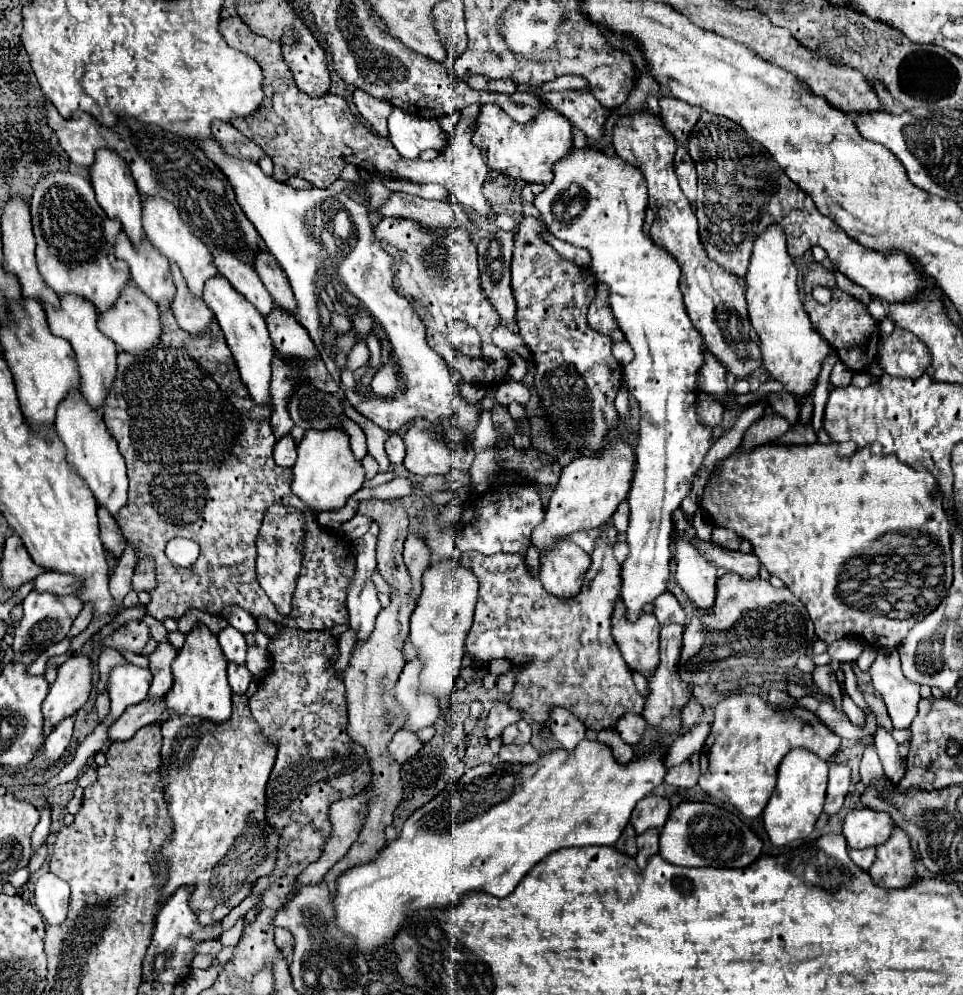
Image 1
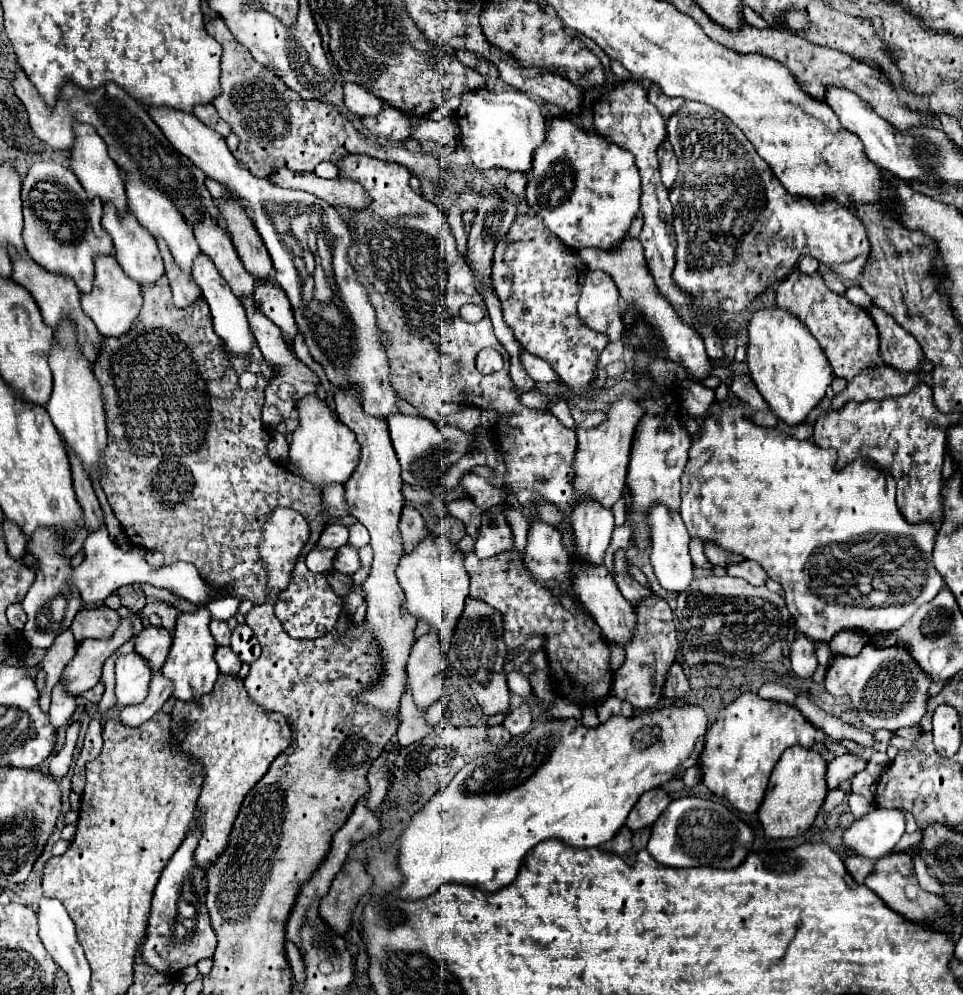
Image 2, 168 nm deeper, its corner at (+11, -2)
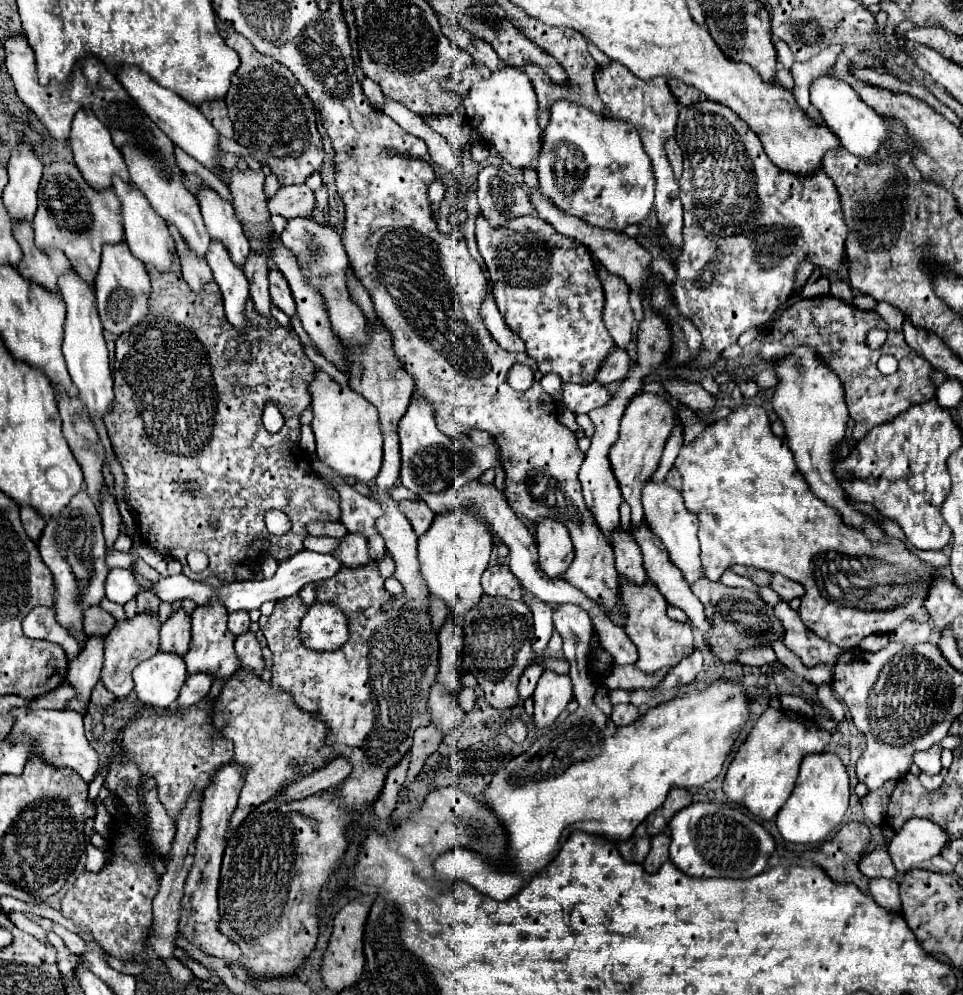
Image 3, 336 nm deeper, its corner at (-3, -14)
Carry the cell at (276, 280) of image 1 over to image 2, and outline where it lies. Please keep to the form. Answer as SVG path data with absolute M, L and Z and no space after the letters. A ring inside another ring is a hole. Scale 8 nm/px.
M218 200L222 204L222 218L226 220L226 230L232 236L232 244L244 264L244 268L256 280L268 280L272 268L272 260L254 228L244 208L234 200Z

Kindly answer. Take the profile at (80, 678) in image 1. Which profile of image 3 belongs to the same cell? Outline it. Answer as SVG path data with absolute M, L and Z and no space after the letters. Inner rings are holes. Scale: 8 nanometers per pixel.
M140 612L134 618L126 618L116 622L112 632L106 636L106 648L104 648L104 668L102 668L102 680L104 686L114 692L116 698L126 698L132 688L132 670L154 656L160 650L160 620L156 614Z

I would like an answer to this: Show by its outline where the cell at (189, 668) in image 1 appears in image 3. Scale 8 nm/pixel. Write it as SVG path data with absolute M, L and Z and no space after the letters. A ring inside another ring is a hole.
M210 600L210 604L198 606L192 612L192 640L190 640L190 650L184 654L186 666L188 666L188 674L196 674L196 672L208 672L214 678L224 678L228 680L238 668L240 668L240 660L234 652L234 640L236 636L228 630L226 626L226 618L228 612L224 610L226 606L218 600Z

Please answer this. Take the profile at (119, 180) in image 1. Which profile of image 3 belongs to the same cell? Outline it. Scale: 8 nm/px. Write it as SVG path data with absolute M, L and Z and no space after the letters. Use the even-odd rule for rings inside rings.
M80 108L76 112L76 116L72 120L72 132L70 132L68 144L72 148L76 166L80 168L84 180L92 188L104 190L104 188L112 186L112 176L120 176L124 182L130 182L122 152L112 144L112 138L108 136L108 128L104 128L104 124L100 124L100 120L94 116L94 112L90 108Z

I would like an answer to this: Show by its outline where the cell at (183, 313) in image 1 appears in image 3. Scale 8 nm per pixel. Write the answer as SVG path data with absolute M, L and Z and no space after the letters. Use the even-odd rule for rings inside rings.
M172 226L170 228L174 240L176 240L176 252L178 252L178 258L182 262L182 274L184 274L184 280L188 282L188 286L194 290L194 292L200 292L202 286L206 282L212 280L212 270L206 262L206 258L200 258L196 256L196 252L192 252L188 248L188 244L184 242L184 238L180 236L180 232Z

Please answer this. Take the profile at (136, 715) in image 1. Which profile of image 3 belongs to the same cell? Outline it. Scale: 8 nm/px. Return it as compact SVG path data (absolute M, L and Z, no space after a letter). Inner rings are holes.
M198 672L196 676L190 676L184 682L184 688L180 690L176 706L192 706L192 704L196 704L198 700L202 700L210 692L212 682L214 682L212 676L208 676L206 672Z

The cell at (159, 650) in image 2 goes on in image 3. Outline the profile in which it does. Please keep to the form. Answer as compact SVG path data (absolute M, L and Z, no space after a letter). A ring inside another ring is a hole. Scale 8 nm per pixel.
M180 608L174 612L160 630L160 650L184 654L190 644L190 616Z

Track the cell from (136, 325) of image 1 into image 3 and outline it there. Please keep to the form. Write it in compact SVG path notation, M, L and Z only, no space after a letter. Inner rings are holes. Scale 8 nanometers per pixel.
M126 242L118 244L104 244L102 248L102 264L96 276L96 300L98 300L98 314L104 324L104 330L112 334L128 332L148 314L148 296L150 296L150 276L144 264L132 256Z

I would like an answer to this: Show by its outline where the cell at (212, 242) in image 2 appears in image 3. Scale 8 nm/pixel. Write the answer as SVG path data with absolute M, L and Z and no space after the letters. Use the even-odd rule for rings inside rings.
M204 184L204 190L196 194L200 208L202 208L202 218L204 224L214 240L222 240L224 246L228 248L234 264L242 266L244 260L250 254L250 242L248 236L242 230L240 220L236 218L232 202L220 198L210 186Z

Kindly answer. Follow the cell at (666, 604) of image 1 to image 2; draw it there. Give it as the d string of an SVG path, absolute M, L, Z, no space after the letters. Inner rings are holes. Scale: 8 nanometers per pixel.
M616 550L616 554L614 554L614 566L616 566L616 578L614 578L614 580L616 580L622 596L624 596L632 606L642 604L642 600L644 600L646 596L648 596L648 598L650 598L650 596L656 596L650 588L638 584L634 578L630 578L630 576L626 574L628 562L626 562L626 558L624 558L624 550Z

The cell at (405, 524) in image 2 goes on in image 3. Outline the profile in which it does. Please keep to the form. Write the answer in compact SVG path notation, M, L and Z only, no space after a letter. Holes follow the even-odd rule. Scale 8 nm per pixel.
M402 500L398 504L400 504L400 512L404 512L406 518L410 520L414 532L422 536L430 528L434 520L434 512L422 500Z

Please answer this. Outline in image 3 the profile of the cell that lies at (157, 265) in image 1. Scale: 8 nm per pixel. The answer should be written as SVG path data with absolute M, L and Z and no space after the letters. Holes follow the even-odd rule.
M118 176L112 178L112 186L122 202L122 216L124 216L124 238L126 238L126 244L130 246L130 252L146 262L146 264L152 264L158 272L164 272L168 270L168 266L172 264L172 256L174 256L174 238L170 236L168 232L168 226L166 222L156 216L154 208L150 206L148 198L130 182L124 182L120 180Z

